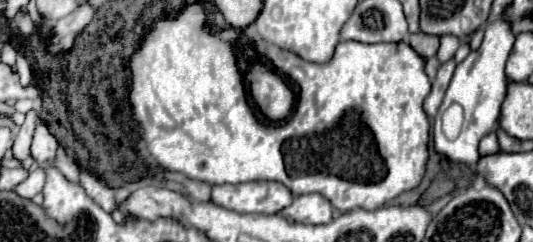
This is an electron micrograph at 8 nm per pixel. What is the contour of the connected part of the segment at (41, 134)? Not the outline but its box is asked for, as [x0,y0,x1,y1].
[32,123,58,163]

